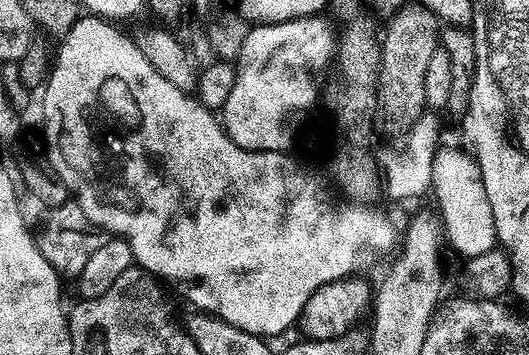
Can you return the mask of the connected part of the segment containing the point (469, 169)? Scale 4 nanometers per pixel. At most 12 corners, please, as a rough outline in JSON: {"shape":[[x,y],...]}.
{"shape":[[439,146],[432,165],[448,242],[465,258],[497,246],[478,161]]}

